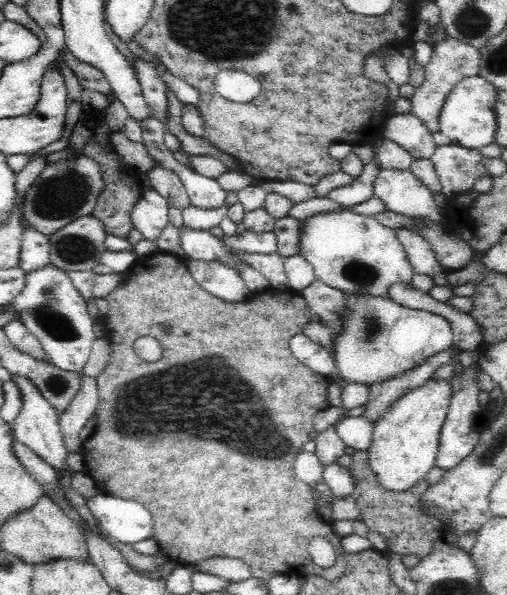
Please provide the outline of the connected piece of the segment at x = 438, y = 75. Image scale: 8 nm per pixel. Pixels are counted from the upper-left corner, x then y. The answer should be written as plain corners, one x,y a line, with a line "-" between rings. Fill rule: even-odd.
447,36
433,46
433,54
429,64
424,66
425,80
417,88
414,88
413,96
410,98
410,114
415,116
432,135
440,132
439,118
447,95
455,83
459,82
459,79
479,74
480,58
479,46
471,46
453,37

